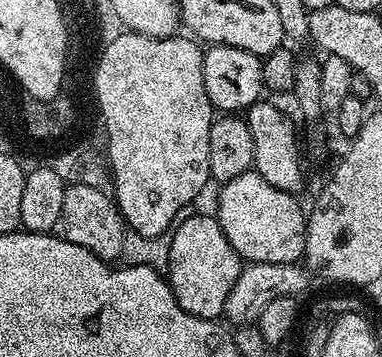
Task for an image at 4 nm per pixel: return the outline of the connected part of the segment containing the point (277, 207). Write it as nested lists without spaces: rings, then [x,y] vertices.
[[[248,170],[243,176],[224,183],[217,198],[215,217],[223,228],[223,236],[231,240],[231,248],[246,263],[291,264],[300,263],[305,252],[306,211],[294,195],[267,184],[256,170]]]

